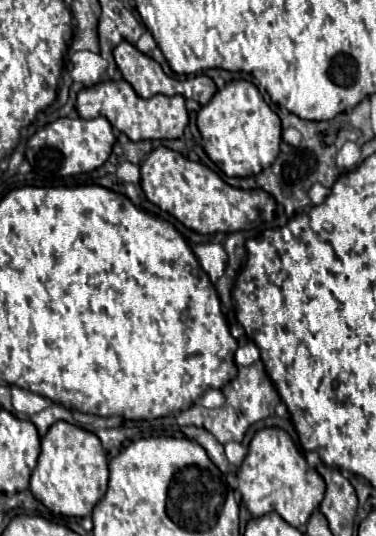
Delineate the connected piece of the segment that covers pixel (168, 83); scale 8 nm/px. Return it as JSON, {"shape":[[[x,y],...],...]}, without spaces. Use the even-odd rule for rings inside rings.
{"shape":[[[124,41],[114,49],[114,61],[122,71],[124,79],[134,87],[140,97],[152,97],[156,93],[162,95],[184,95],[192,99],[192,85],[195,76],[184,79],[168,77],[162,67],[148,55],[140,53],[134,45]]]}

